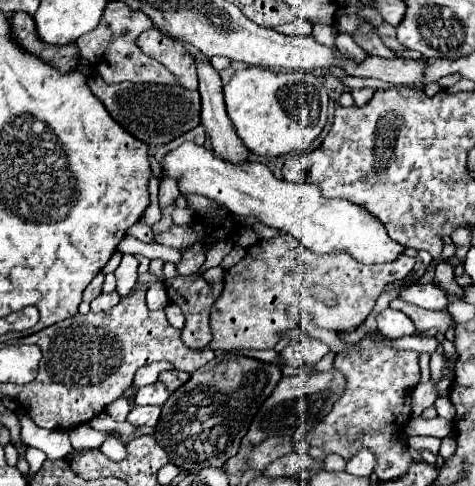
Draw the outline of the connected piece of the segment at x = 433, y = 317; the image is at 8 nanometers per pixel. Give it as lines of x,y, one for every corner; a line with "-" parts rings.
395,298
389,306
395,308
395,310
405,312
405,314
413,320
413,324
415,324
415,328
417,328
419,332
429,332
429,330
447,332
449,328
455,328
455,326
457,326
455,318
453,318
447,310
423,310
423,308
419,308
419,306
401,302
399,298

